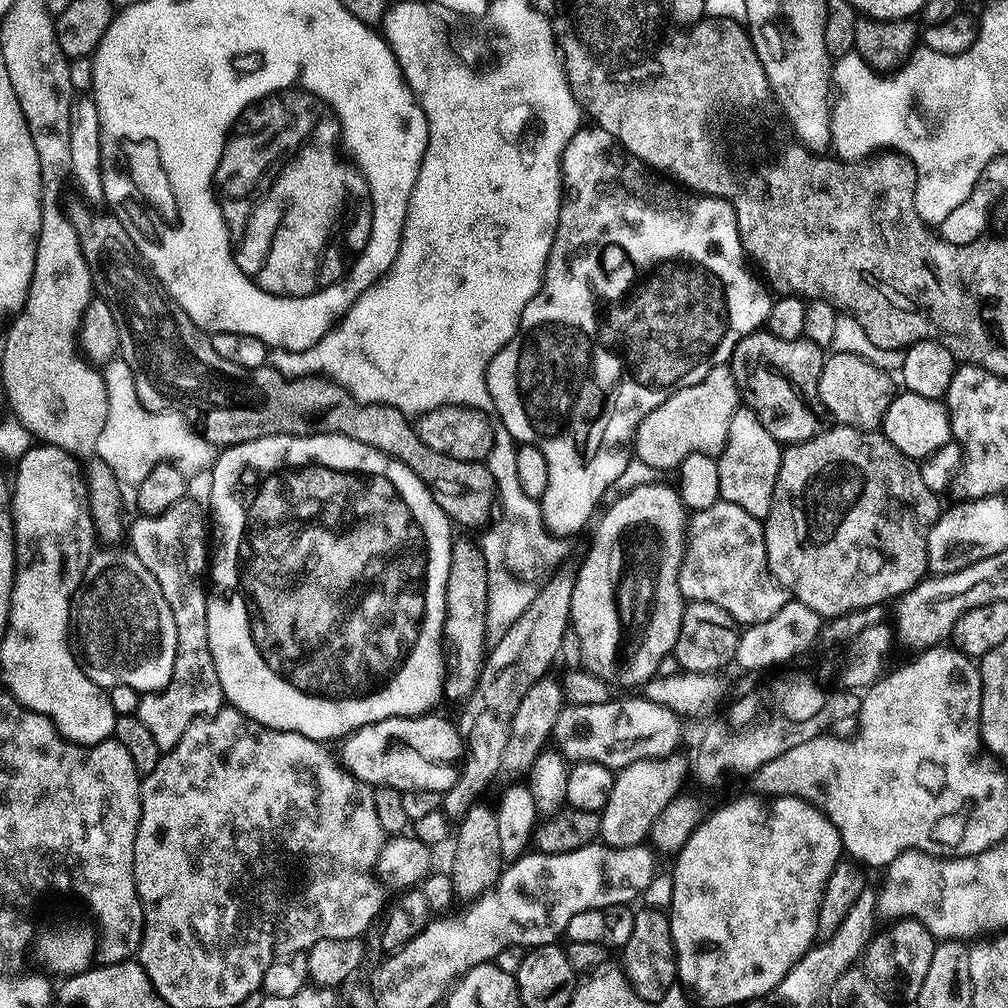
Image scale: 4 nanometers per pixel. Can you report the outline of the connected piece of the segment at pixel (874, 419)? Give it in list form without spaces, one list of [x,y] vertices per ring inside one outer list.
[[[854,353],[825,355],[818,394],[823,411],[831,419],[833,416],[837,425],[860,428],[863,432],[871,432],[883,425],[884,412],[893,398],[894,389],[891,378],[880,367],[879,363]]]

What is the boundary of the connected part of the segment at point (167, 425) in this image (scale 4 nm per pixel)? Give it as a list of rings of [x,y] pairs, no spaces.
[[[109,363],[104,372],[104,381],[108,391],[108,417],[96,443],[95,453],[116,475],[121,485],[140,484],[156,464],[173,462],[179,464],[185,473],[192,474],[195,468],[207,469],[213,463],[213,445],[207,444],[188,421],[176,412],[150,412],[146,406],[142,406],[136,393],[137,379],[127,364]]]

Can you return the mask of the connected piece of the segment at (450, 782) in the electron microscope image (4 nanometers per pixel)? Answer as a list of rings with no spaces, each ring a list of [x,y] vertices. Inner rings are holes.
[[[434,714],[395,716],[362,726],[358,731],[351,732],[339,741],[339,763],[344,771],[349,772],[356,780],[376,788],[398,788],[401,792],[406,790],[434,790],[441,794],[447,792],[456,782],[458,765],[465,753],[465,744],[455,723],[450,724],[442,717],[432,715]]]

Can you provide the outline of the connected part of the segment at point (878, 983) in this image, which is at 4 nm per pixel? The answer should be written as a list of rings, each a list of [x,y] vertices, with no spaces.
[[[900,918],[887,925],[889,928],[877,931],[872,941],[864,949],[862,967],[874,986],[884,995],[898,997],[908,1003],[914,1002],[922,988],[922,982],[930,967],[930,958],[934,958],[937,937],[920,920]]]

